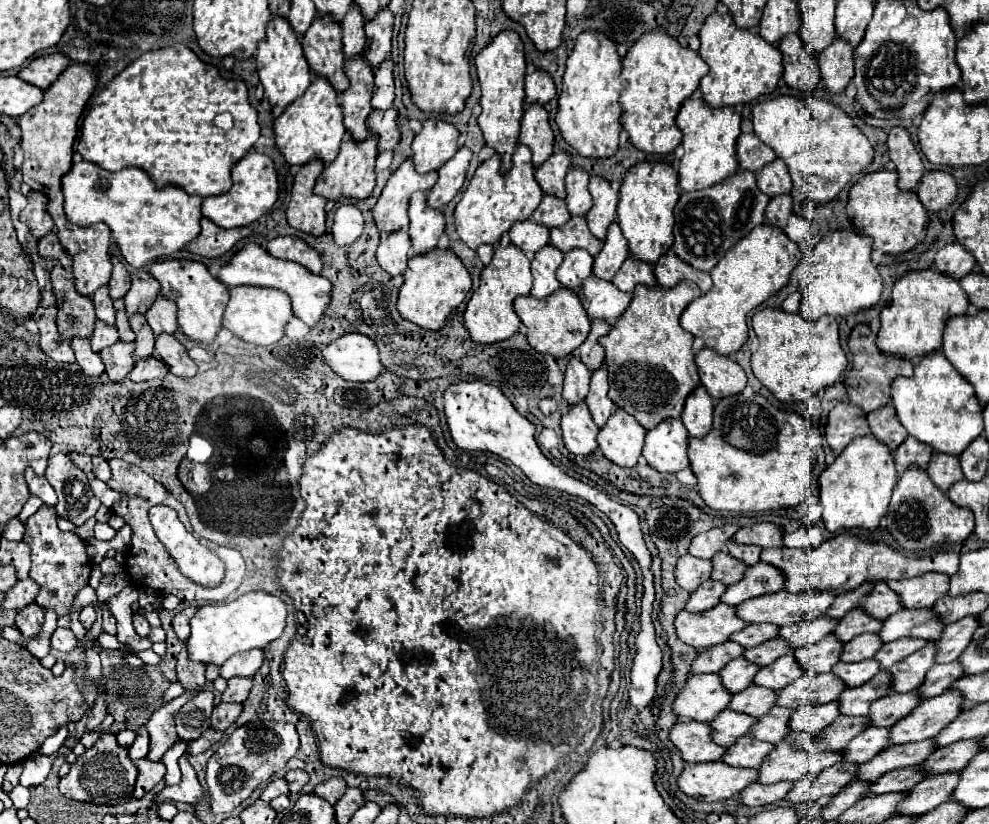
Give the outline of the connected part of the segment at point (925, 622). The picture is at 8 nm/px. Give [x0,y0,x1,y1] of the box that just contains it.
[879,610,943,642]

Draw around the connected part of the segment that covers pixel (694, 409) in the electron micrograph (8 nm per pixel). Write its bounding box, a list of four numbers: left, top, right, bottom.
[681,386,713,438]

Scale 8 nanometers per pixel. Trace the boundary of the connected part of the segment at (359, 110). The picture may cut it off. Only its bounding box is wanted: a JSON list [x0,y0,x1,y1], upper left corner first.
[339,56,373,142]

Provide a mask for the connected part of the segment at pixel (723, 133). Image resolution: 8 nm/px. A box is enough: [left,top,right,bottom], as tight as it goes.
[675,98,741,192]

